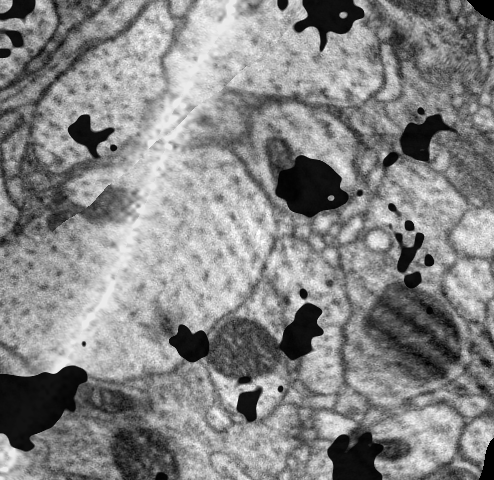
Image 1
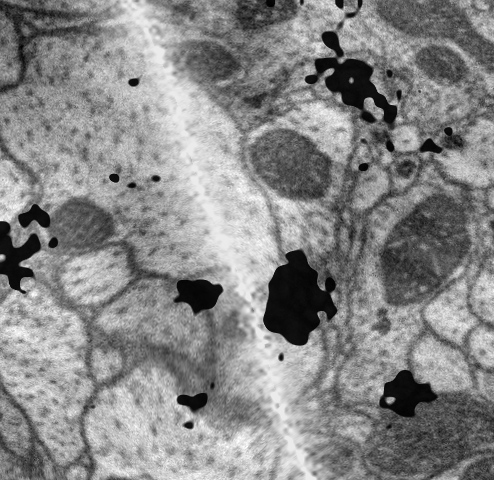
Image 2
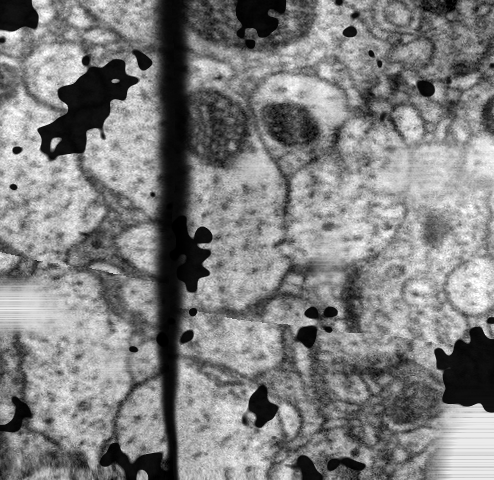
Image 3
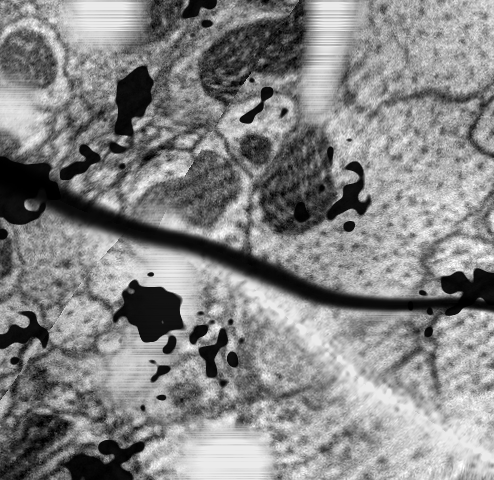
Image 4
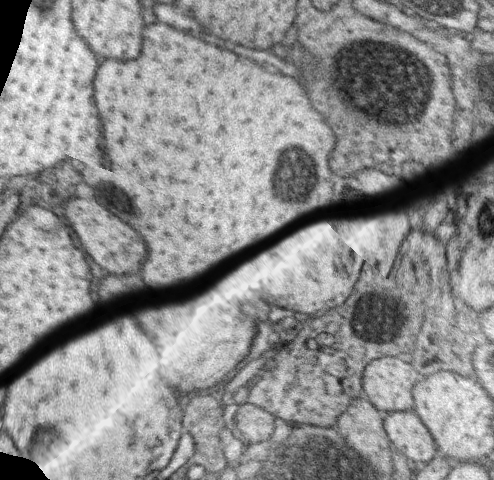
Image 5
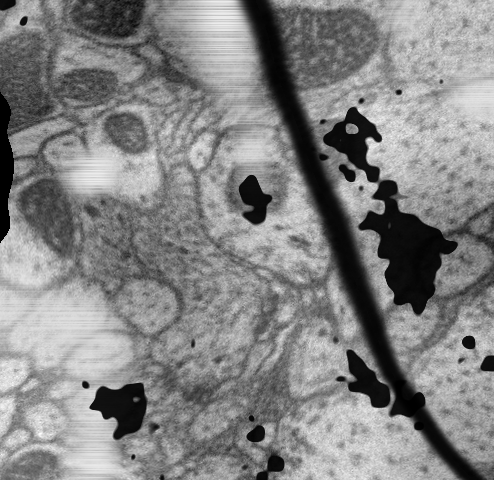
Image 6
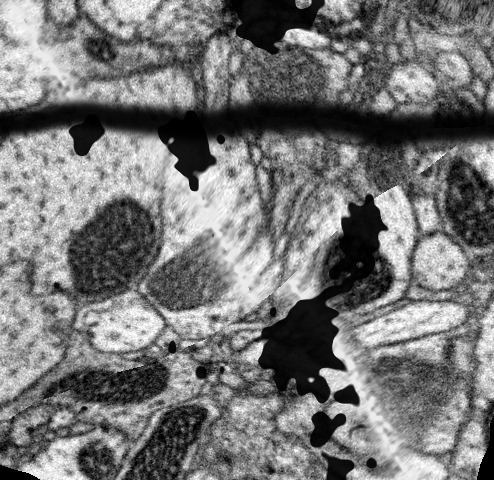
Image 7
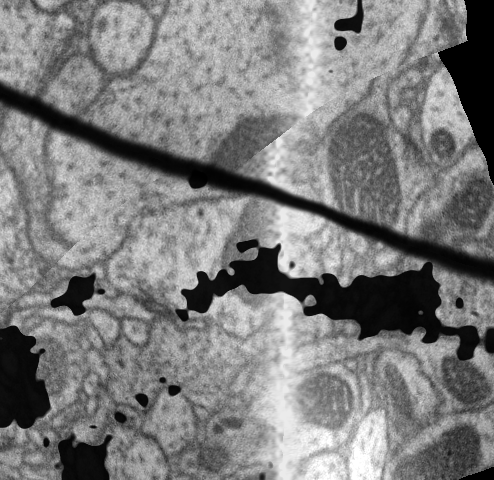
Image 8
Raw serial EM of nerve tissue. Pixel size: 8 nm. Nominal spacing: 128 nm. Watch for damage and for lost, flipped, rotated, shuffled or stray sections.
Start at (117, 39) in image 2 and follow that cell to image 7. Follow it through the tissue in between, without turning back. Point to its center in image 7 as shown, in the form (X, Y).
(78, 176)

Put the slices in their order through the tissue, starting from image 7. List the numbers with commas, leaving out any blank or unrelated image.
7, 8, 4, 6, 3, 5, 1, 2

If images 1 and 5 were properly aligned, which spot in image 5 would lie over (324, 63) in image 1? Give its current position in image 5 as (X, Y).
(135, 420)

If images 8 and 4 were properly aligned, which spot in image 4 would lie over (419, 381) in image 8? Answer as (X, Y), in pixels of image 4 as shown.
(32, 117)

